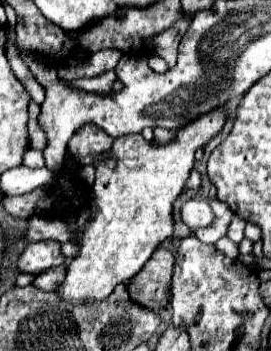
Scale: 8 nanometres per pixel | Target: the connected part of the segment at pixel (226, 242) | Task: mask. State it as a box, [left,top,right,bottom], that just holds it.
[215,236,239,260]

